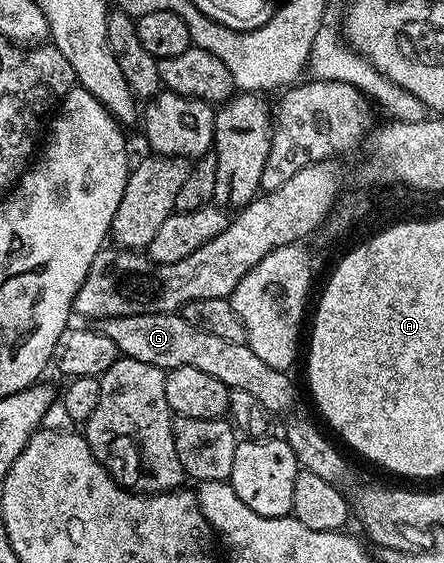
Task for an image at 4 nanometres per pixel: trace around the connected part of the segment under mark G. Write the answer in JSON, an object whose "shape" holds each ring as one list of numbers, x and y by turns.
{"shape":[[181,313,104,318,100,329,108,340,114,341,119,355,144,360,144,364,152,364,167,372,176,368,198,367,230,389,251,392,271,414,286,411,294,402,294,384,287,371,269,368,247,344,213,336]]}

